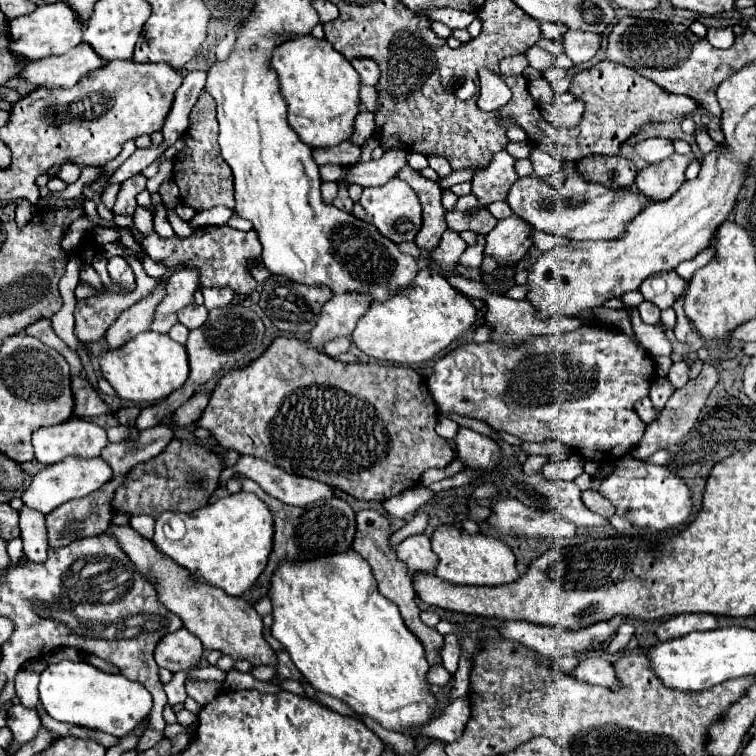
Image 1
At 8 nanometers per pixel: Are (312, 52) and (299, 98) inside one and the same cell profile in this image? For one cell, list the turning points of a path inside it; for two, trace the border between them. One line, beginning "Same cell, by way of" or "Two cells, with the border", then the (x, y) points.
Same cell, by way of (306, 74)

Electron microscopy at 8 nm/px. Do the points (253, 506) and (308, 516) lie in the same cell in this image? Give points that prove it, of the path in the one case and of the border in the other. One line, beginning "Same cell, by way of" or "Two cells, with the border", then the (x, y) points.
Two cells, with the border (241, 491), (256, 494), (256, 496), (260, 497), (260, 500), (263, 500), (271, 507), (274, 513), (272, 553), (270, 554), (266, 569), (252, 587)

